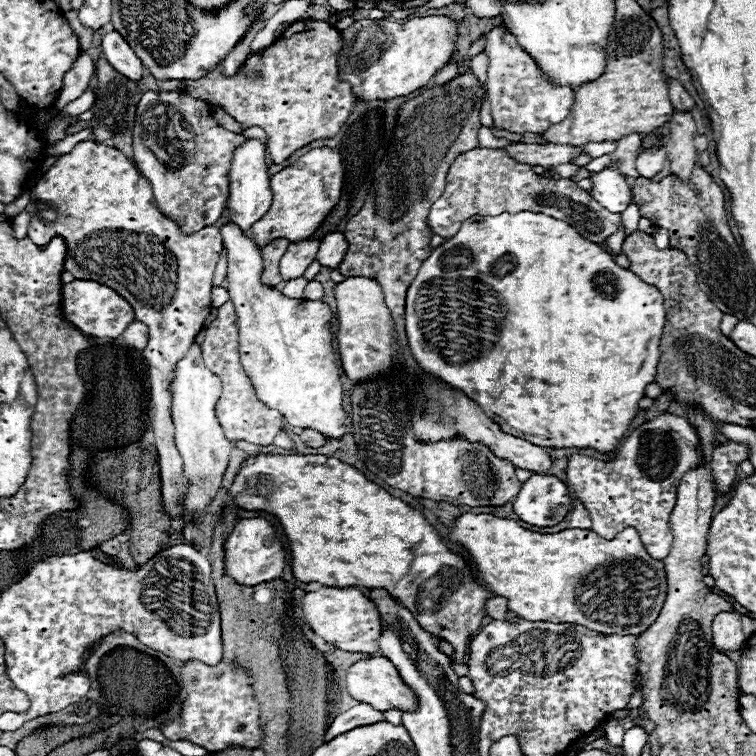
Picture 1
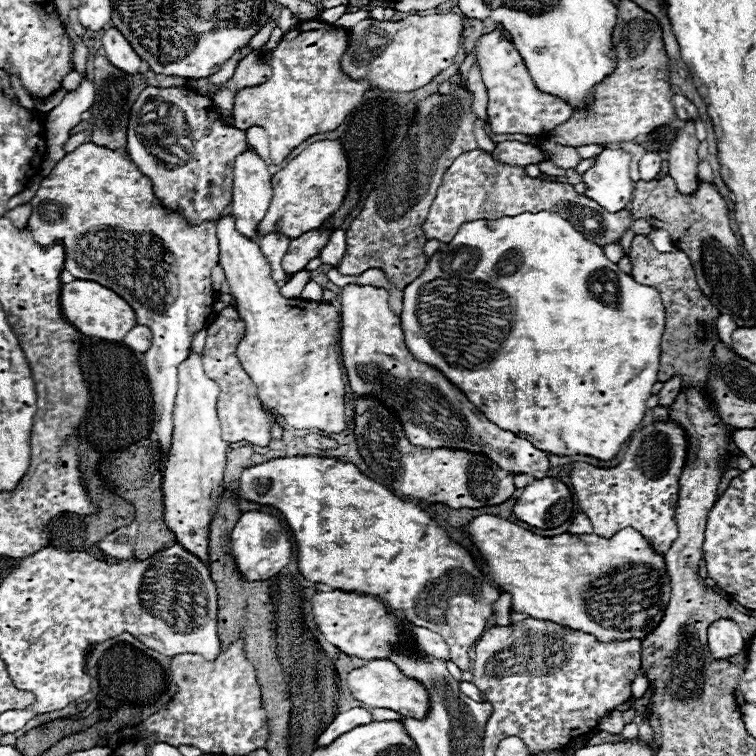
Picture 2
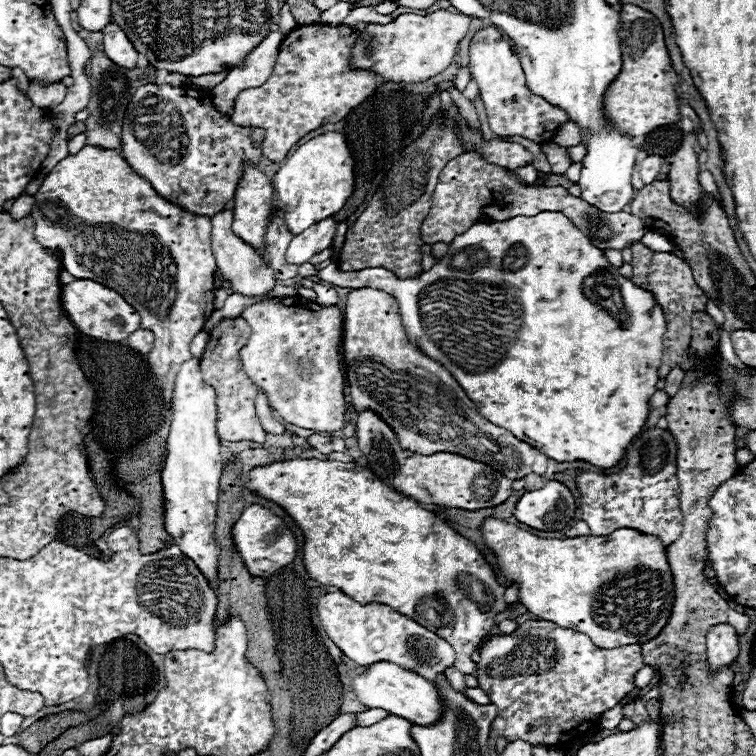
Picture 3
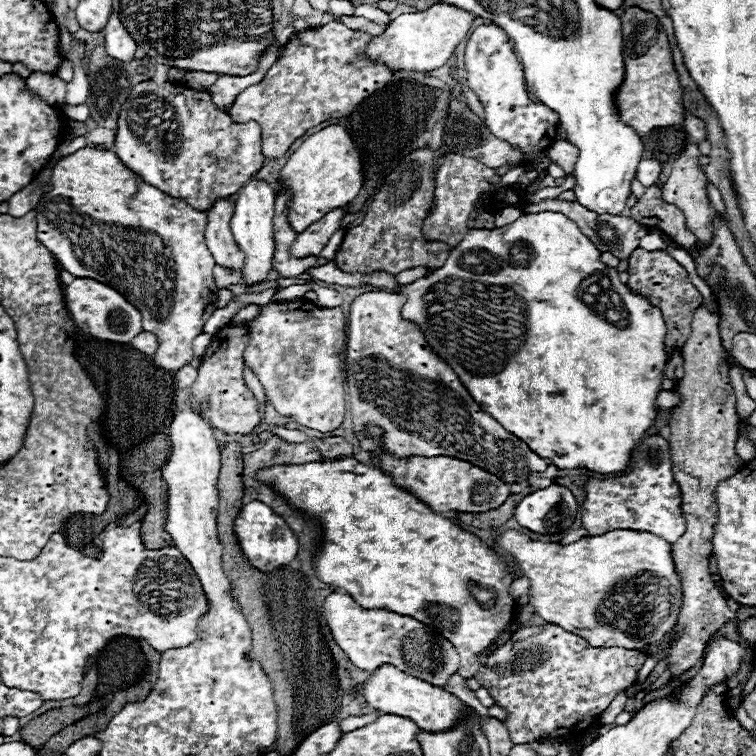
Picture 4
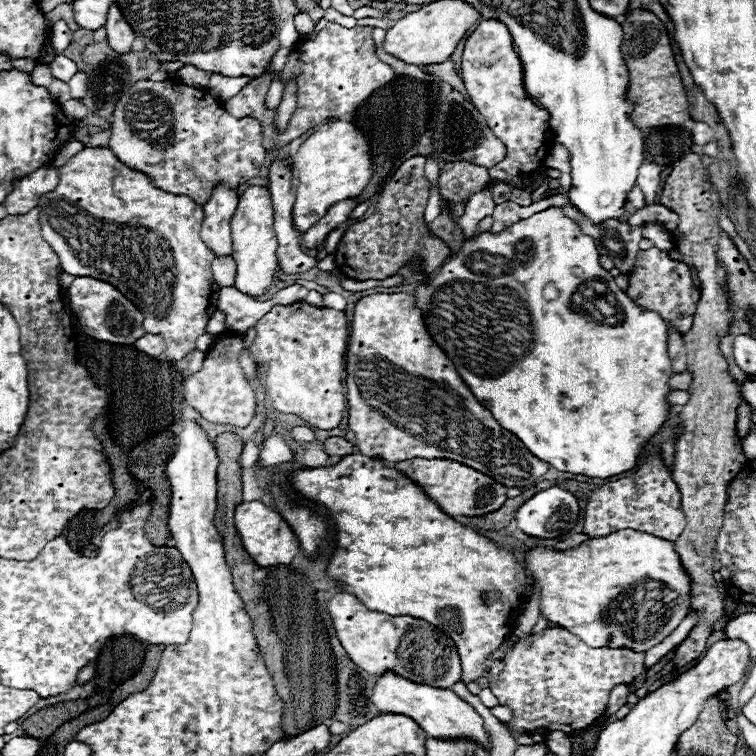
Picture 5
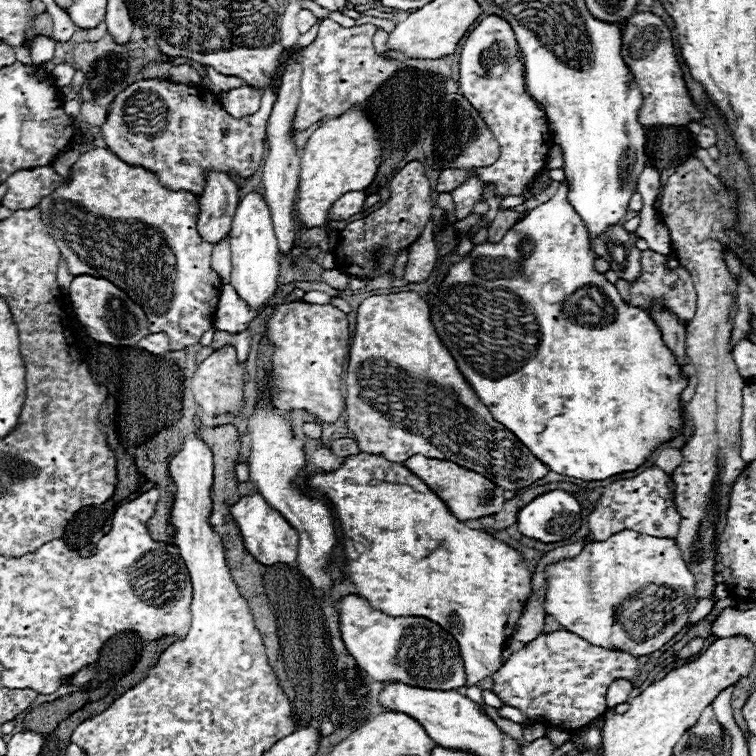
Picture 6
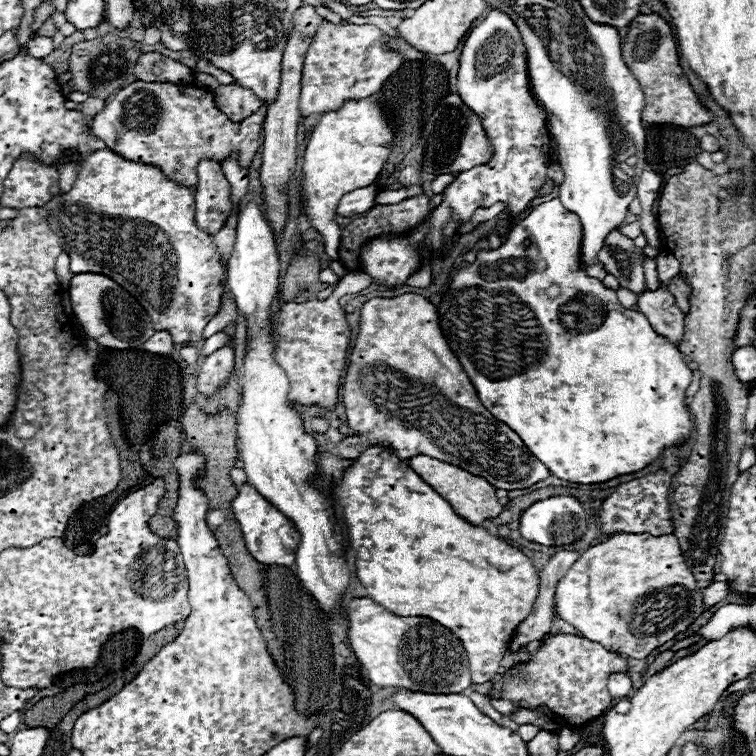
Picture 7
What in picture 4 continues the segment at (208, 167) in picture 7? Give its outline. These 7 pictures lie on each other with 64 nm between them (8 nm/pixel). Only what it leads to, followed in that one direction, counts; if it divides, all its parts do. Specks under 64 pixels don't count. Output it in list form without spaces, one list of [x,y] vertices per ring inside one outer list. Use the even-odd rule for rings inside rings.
[[[218,200],[212,210],[208,210],[208,228],[206,228],[206,244],[216,260],[216,264],[224,268],[232,268],[242,272],[244,268],[244,252],[240,252],[232,230],[230,218],[234,212],[234,200]]]

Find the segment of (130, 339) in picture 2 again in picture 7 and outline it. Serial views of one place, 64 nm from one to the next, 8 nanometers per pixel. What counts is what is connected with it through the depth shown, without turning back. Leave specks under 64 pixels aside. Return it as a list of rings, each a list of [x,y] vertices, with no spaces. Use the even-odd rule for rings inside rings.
[[[156,332],[142,346],[144,346],[144,350],[154,352],[154,354],[170,354],[174,350],[174,342],[172,342],[168,332]]]

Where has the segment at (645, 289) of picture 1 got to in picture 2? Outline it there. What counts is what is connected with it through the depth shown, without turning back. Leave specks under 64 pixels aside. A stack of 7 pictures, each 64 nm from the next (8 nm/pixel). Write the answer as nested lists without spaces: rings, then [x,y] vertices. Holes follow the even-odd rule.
[[[522,212],[518,216],[502,216],[498,220],[472,220],[460,226],[460,232],[452,242],[442,248],[426,262],[424,272],[406,286],[404,308],[402,308],[402,330],[406,346],[412,356],[436,370],[440,370],[454,386],[458,386],[472,404],[496,426],[532,442],[536,448],[552,454],[588,454],[598,460],[614,458],[630,434],[640,424],[646,412],[646,400],[652,396],[652,384],[658,372],[660,340],[664,334],[664,306],[660,292],[652,286],[638,284],[634,276],[624,274],[618,264],[610,262],[604,250],[586,240],[568,220],[550,212]],[[504,318],[512,318],[508,330],[504,330]]]

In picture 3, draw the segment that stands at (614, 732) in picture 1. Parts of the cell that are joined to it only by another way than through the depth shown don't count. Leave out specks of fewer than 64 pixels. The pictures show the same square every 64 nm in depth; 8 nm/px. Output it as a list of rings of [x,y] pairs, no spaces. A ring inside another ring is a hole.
[[[616,704],[614,708],[606,710],[606,712],[600,716],[598,728],[600,728],[600,730],[616,730],[622,718],[624,718],[624,716],[622,716],[622,704]]]

